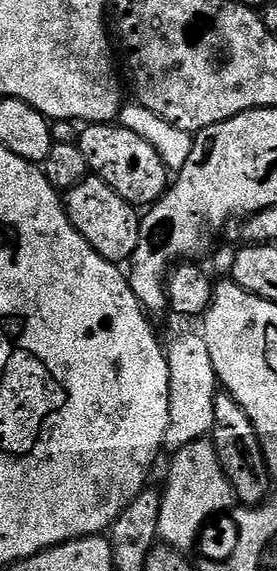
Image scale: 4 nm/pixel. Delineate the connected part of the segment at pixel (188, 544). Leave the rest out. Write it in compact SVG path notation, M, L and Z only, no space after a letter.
M210 439L189 443L170 460L167 482L163 485L161 514L158 515L159 537L168 547L187 552L194 547L205 526L234 507L234 492Z

